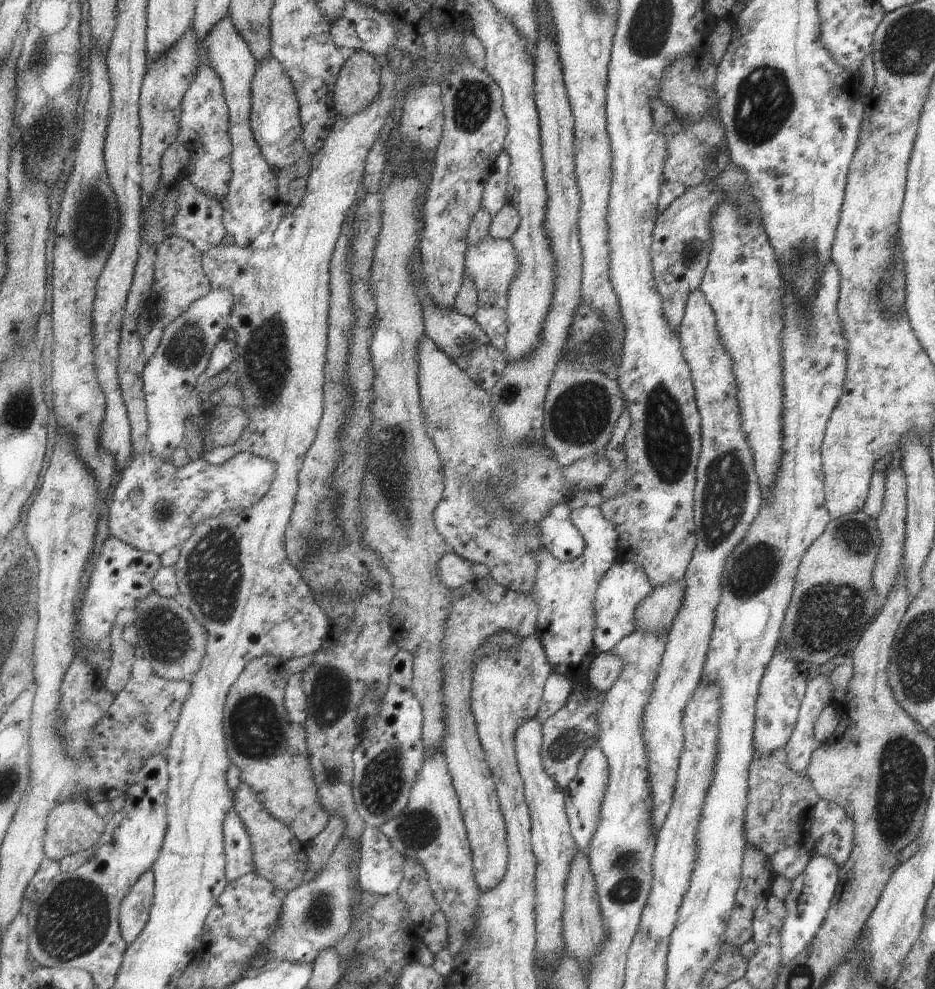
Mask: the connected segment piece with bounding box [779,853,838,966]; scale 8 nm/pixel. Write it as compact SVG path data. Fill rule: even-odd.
M813 854L807 866L796 879L790 881L789 893L782 902L784 904L784 919L780 924L779 948L780 966L789 963L794 956L806 949L817 928L825 918L826 910L830 907L832 896L838 881L838 866L827 855Z

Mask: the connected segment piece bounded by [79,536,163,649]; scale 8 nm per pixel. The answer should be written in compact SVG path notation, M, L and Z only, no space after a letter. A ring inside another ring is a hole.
M113 536L105 540L95 560L95 572L91 574L91 584L89 590L84 592L79 612L79 644L91 649L96 644L107 646L113 624L121 610L135 609L140 601L155 592L155 578L163 566L162 557L156 552L143 552Z

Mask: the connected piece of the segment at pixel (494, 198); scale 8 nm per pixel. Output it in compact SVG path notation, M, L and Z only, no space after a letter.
M503 151L493 168L493 174L486 184L484 192L483 208L487 209L493 216L497 216L503 207L509 204L508 193L508 174L511 166L509 153Z

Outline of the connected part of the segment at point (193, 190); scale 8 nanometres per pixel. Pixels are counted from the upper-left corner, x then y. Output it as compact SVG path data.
M182 175L180 178L180 209L175 217L174 226L170 228L168 234L191 241L203 253L209 252L212 248L221 245L225 234L228 234L223 222L224 206L215 197L199 190L187 177Z

